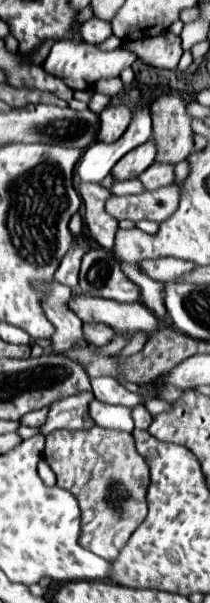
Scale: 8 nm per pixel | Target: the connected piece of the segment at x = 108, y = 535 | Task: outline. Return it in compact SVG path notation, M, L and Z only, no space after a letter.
M102 427L86 431L52 431L46 435L44 461L56 473L56 485L68 489L80 503L80 545L106 561L114 561L148 513L146 489L150 471L134 449L132 433Z

